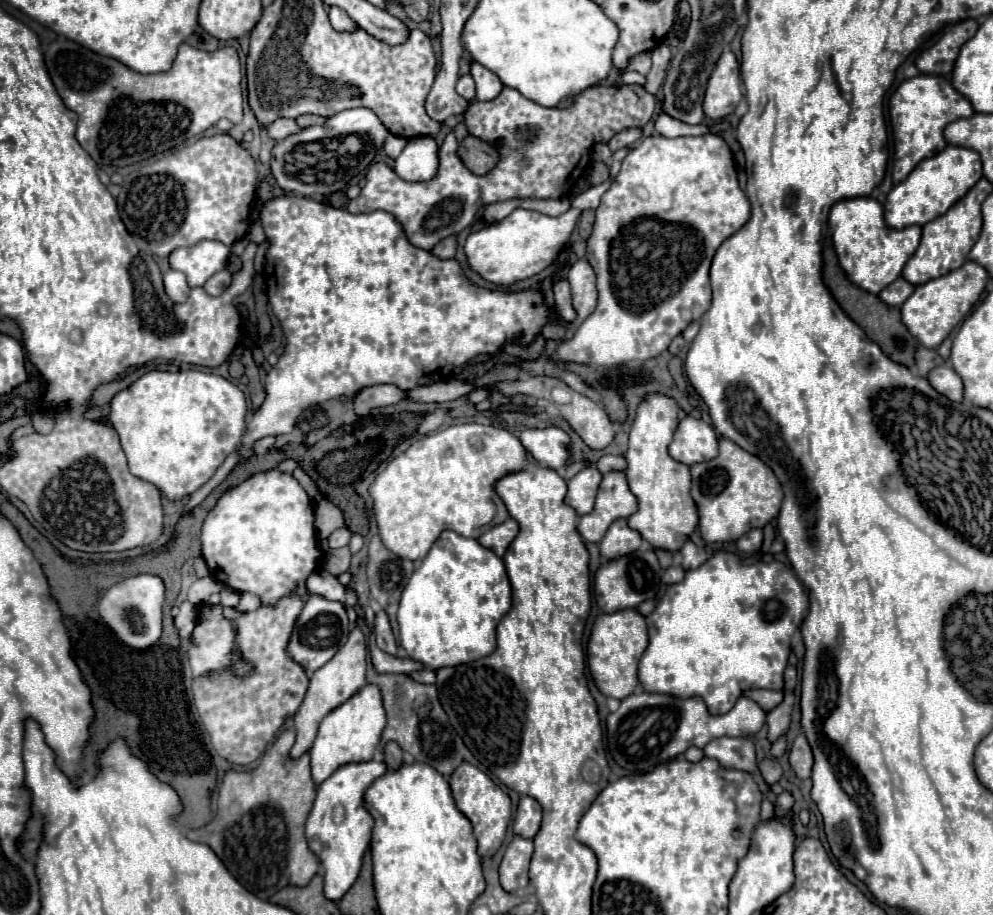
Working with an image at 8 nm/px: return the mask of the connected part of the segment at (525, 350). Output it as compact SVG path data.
M537 336L535 342L529 344L529 346L507 344L505 346L505 352L511 354L511 356L517 356L517 358L523 358L523 360L537 360L543 354L543 348L545 348L545 338L543 336Z

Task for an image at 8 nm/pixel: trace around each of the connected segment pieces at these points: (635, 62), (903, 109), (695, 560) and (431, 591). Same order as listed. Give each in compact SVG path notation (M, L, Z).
M643 52L643 54L637 54L635 58L631 58L629 70L637 70L639 74L645 76L651 70L651 54L649 52Z
M919 74L915 78L905 80L889 98L889 120L893 128L893 182L899 184L907 174L931 154L939 154L947 146L943 138L943 128L959 118L973 116L975 110L963 94L959 94L951 82L943 76Z
M687 540L679 552L681 552L681 558L683 558L681 566L683 566L685 570L695 570L695 568L699 568L699 566L707 560L705 548L695 546L691 540Z
M445 530L435 540L429 554L423 558L421 566L415 570L415 574L411 576L409 584L403 590L397 612L401 646L411 660L417 660L433 670L439 670L443 666L475 662L495 652L497 646L495 628L509 608L511 608L511 584L503 560L485 546L479 546L475 538L463 538L453 530Z

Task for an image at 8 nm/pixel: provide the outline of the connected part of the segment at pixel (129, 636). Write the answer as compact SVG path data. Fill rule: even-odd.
M139 574L133 578L127 578L107 590L107 594L99 600L99 616L103 622L131 648L143 650L153 646L161 636L161 608L163 608L163 596L165 586L159 576L151 574Z

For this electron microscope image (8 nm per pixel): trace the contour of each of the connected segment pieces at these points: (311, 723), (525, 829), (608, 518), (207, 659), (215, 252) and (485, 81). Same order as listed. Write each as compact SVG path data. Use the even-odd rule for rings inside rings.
M355 626L349 632L349 640L347 644L343 644L337 654L319 670L315 670L315 674L311 674L309 678L309 688L305 694L305 700L301 704L301 708L295 714L295 744L291 750L293 758L299 758L303 752L307 752L317 736L317 728L319 722L323 720L325 714L329 714L333 708L337 708L339 704L343 704L345 700L349 700L361 686L365 686L365 658L367 658L367 646L365 646L365 636L361 632L359 626Z
M523 796L513 820L513 832L521 838L535 838L541 828L541 806L537 800Z
M609 472L599 484L593 512L579 518L577 530L587 542L599 542L615 520L629 518L635 510L637 498L631 494L625 474Z
M223 604L199 606L199 620L187 654L195 678L231 666L231 658L235 658L235 624L223 616Z
M203 240L191 248L179 248L169 254L169 266L187 276L191 288L203 286L207 278L223 270L229 248L217 240Z
M471 62L471 76L477 84L477 100L493 100L501 90L503 90L503 84L501 80L485 66L481 66L479 62Z

